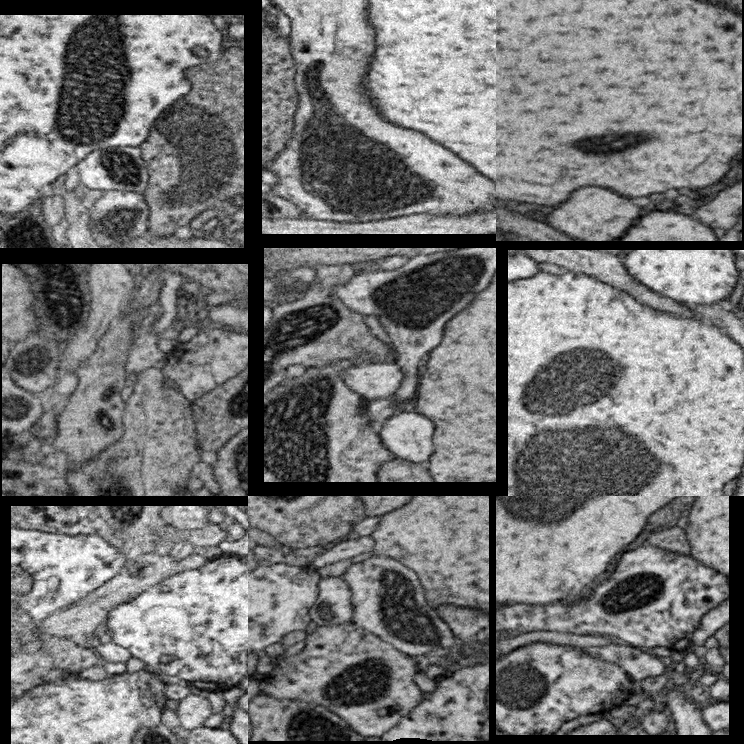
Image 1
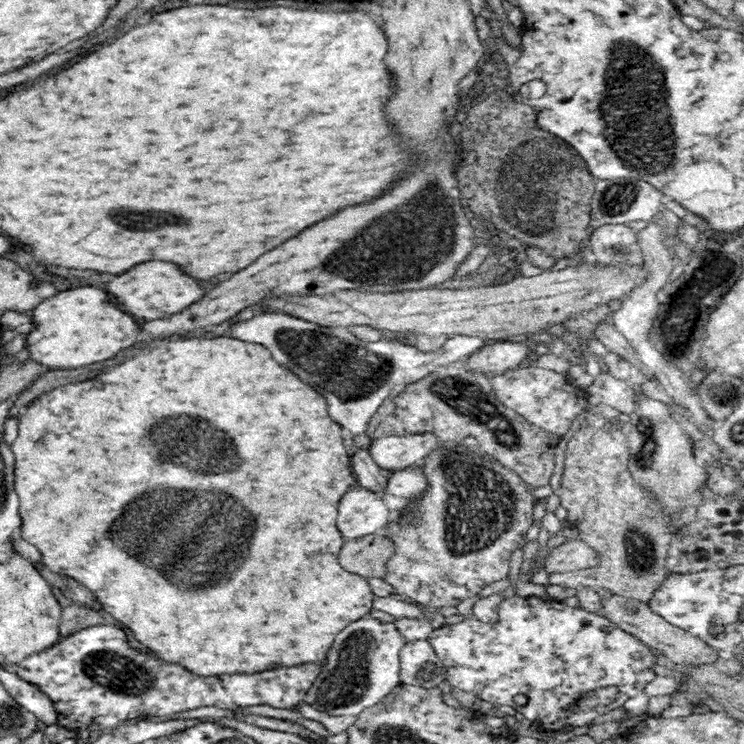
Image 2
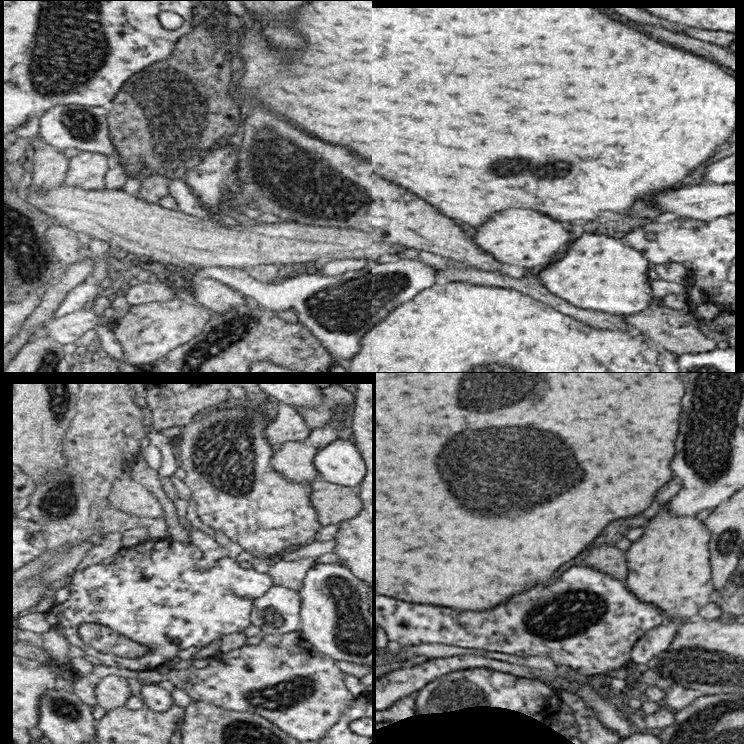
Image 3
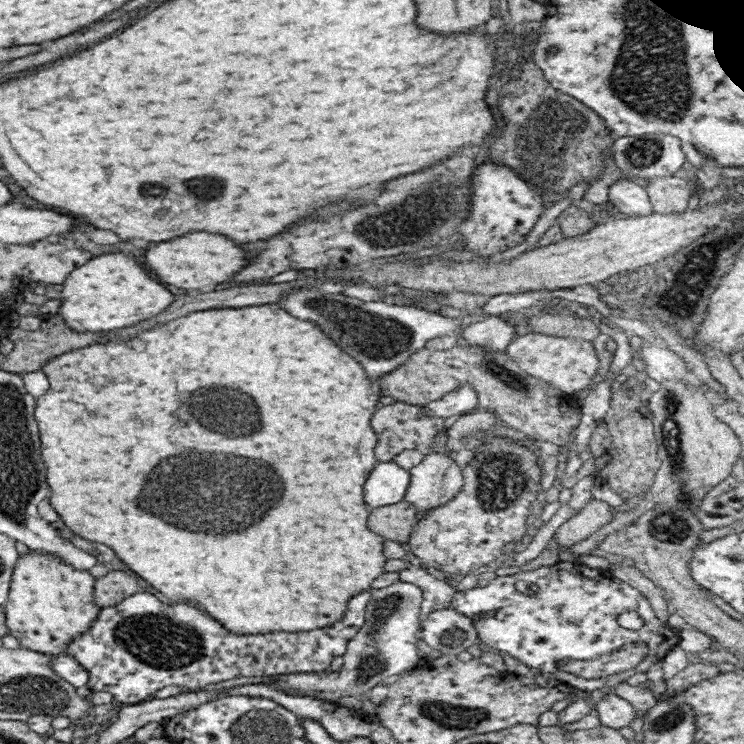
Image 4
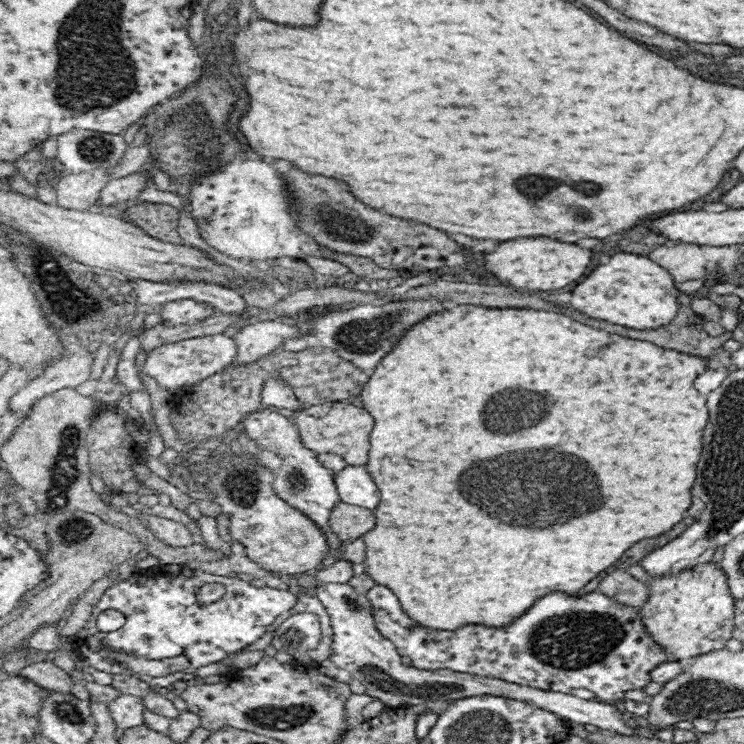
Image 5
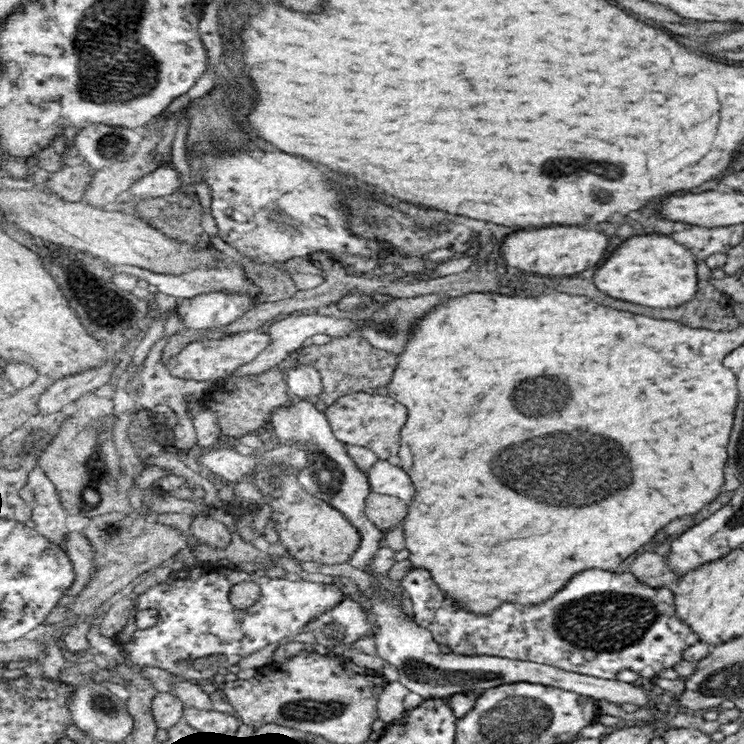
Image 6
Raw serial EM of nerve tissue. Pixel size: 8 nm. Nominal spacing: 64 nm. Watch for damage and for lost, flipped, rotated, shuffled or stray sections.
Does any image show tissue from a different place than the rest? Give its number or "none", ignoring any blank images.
none

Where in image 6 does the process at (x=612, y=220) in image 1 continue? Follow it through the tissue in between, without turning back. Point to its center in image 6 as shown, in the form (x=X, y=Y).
(x=549, y=251)

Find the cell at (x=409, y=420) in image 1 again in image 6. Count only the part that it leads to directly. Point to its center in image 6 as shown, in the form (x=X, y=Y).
(x=385, y=477)

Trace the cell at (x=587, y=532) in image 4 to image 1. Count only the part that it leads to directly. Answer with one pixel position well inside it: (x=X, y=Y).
(x=187, y=514)

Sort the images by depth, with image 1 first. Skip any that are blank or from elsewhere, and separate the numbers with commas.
1, 2, 3, 4, 5, 6

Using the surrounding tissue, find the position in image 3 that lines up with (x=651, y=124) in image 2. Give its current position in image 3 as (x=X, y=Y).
(x=53, y=52)

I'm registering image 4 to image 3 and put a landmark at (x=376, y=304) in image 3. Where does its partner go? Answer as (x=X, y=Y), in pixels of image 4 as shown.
(x=330, y=326)

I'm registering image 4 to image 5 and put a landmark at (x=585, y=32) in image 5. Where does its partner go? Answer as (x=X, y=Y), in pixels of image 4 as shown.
(x=158, y=32)

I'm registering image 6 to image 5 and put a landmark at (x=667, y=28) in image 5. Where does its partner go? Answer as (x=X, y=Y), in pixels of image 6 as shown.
(x=686, y=8)

